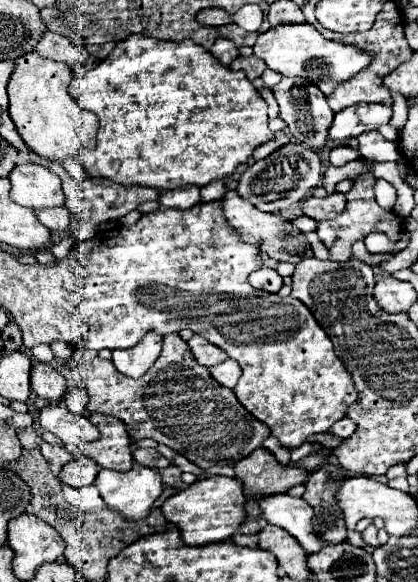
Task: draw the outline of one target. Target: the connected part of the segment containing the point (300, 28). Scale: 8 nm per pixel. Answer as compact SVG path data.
M311 23L271 27L269 31L259 35L257 43L253 45L253 53L255 57L263 59L269 69L279 71L281 75L287 75L287 77L299 75L309 79L325 95L329 95L337 83L353 77L355 73L359 73L371 63L371 55L367 51L325 39Z

